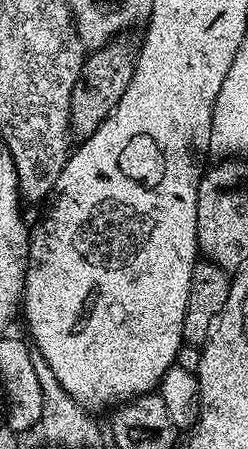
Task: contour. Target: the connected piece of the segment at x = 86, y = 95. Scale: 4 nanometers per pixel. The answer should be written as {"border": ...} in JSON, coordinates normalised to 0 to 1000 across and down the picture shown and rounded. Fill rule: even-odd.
{"border":[[[472,76],[431,98],[351,118],[323,158],[315,183],[298,183],[298,200],[282,209],[286,292],[335,307],[379,298],[395,281],[476,236],[492,209],[508,209],[508,192],[524,192],[524,174],[548,154],[552,91],[528,89],[516,76]]]}

